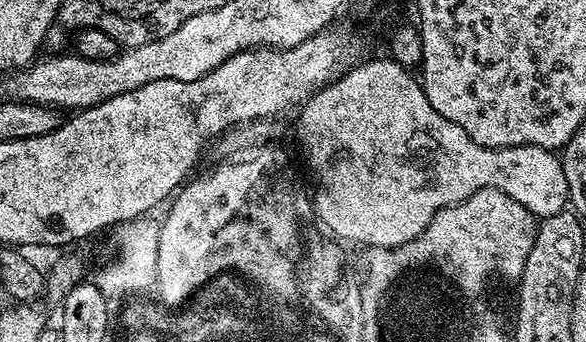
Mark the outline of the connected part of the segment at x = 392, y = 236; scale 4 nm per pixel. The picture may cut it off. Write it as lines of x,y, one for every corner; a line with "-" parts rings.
367,59
355,65
339,81
333,82
320,90
319,93
314,94
301,106
297,113
299,115
299,145
303,148
303,153
307,156
312,171
315,172
316,183
319,184
315,189
315,201
313,197
313,213
315,209
316,215
323,220
324,227
331,232
328,234
334,235
343,243
352,241
355,245
363,245
362,247
395,249
398,245
409,243
414,237
421,235
421,231
425,231
425,227
429,227
433,215
437,215
444,207
461,203
466,197
482,189
496,189
505,195
509,195
509,199
517,199
517,203
521,203
521,207
525,207
537,219
552,217
568,208
569,202
567,200
567,184
565,183
563,162
552,150
533,147
532,145
501,147
500,149
490,149
484,145
478,145
468,133
461,131
461,127
457,127
457,123
445,119
440,113
433,111
433,103
429,103
422,84
416,78
414,81
410,77
412,74
407,67
399,65
392,59
385,59
385,61
371,60

